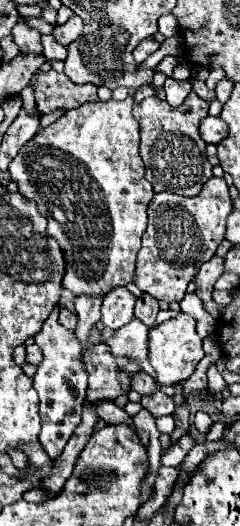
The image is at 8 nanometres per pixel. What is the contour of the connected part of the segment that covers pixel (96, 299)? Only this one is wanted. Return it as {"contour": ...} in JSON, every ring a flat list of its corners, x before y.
{"contour":[[104,294,100,296,76,296,74,298,74,308,76,308,76,316,78,316,78,326,74,330,76,340,80,340,82,348,86,348,88,338,92,328,96,326,96,322,100,320,100,304,102,304]]}

